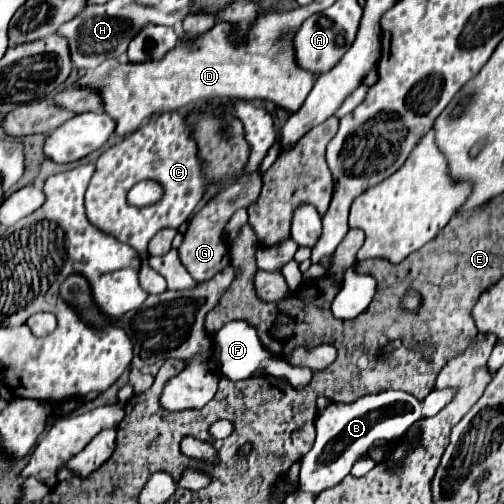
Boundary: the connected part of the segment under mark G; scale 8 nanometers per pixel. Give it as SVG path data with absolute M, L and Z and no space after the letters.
M255 171L251 175L243 175L235 183L223 185L223 191L215 199L211 199L189 221L189 227L183 235L183 243L179 247L179 259L181 259L183 267L191 273L191 277L195 281L209 281L221 269L225 269L229 265L231 257L229 257L229 247L227 247L227 241L225 241L225 225L237 209L249 207L259 197L259 193L261 193L261 175L259 175L259 171Z

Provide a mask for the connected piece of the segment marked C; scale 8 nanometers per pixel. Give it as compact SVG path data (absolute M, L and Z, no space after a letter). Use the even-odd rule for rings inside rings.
M169 111L169 113L163 113L163 115L157 115L157 117L155 117L155 119L151 119L149 123L145 123L145 125L141 125L141 127L139 127L139 129L137 129L137 131L135 131L133 135L130 134L132 133L127 133L127 135L122 135L122 136L129 135L129 137L125 137L125 139L123 139L121 143L117 143L117 145L113 145L113 147L109 147L107 151L103 151L103 153L101 153L101 157L97 159L97 163L95 163L95 173L93 173L93 177L91 177L91 183L89 183L89 187L87 187L87 193L85 193L85 213L87 213L87 219L89 219L89 221L91 221L91 223L93 223L93 225L95 225L97 229L99 229L99 231L103 231L103 233L107 233L107 235L113 235L115 239L119 239L119 241L123 241L123 243L127 243L127 245L131 245L131 247L133 247L133 249L135 249L135 251L137 251L139 255L143 255L143 253L147 253L147 243L149 243L149 241L151 241L151 239L155 237L155 233L159 233L161 229L167 229L167 227L173 227L173 229L177 229L177 227L179 227L181 223L185 223L185 221L189 219L189 215L193 213L193 209L197 207L197 203L199 203L199 201L203 199L203 195L205 195L205 191L207 191L207 187L209 187L209 185L213 185L213 181L205 177L205 171L203 171L203 167L201 167L201 161L199 161L199 149L197 149L197 143L195 143L195 139L193 139L193 135L191 135L191 125L187 125L187 121L185 121L185 113L177 113L177 111ZM145 179L155 179L155 181L157 181L157 183L159 183L159 185L163 187L163 197L161 197L161 199L159 199L157 203L151 203L151 205L145 205L145 207L133 207L133 205L129 205L129 203L127 203L127 193L129 193L129 189L131 189L131 187L133 187L135 183L139 183L139 181L145 181Z

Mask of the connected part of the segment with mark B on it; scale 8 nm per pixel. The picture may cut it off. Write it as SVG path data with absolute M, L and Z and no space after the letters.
M433 389L427 399L419 401L403 391L383 391L377 395L365 395L353 403L331 403L317 415L317 439L309 453L301 459L299 469L299 489L309 491L313 495L335 487L349 475L353 463L367 453L367 449L375 441L397 441L403 439L407 429L425 417L437 415L453 397L457 389Z

